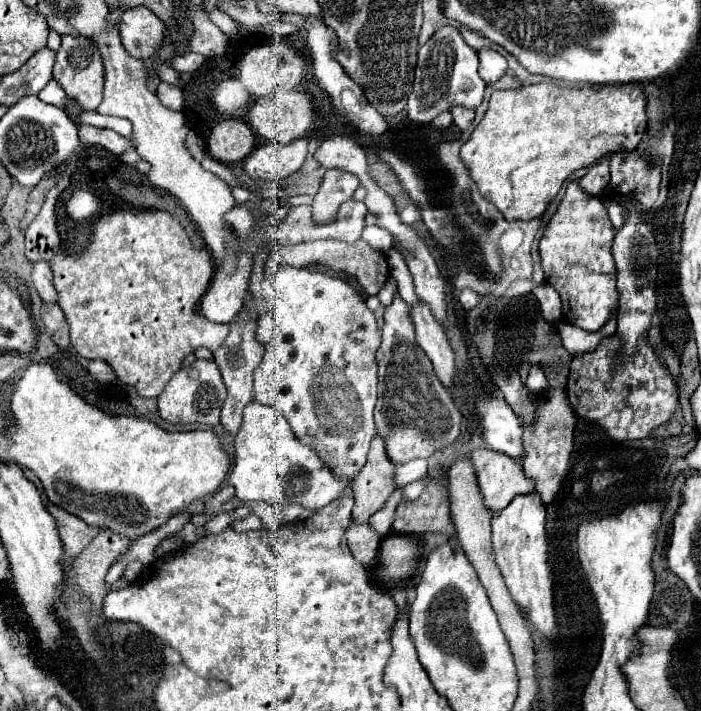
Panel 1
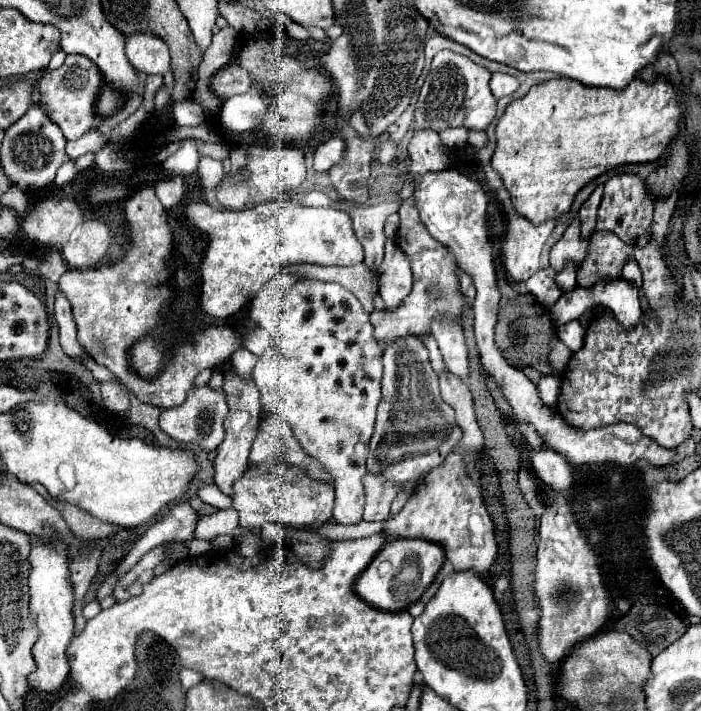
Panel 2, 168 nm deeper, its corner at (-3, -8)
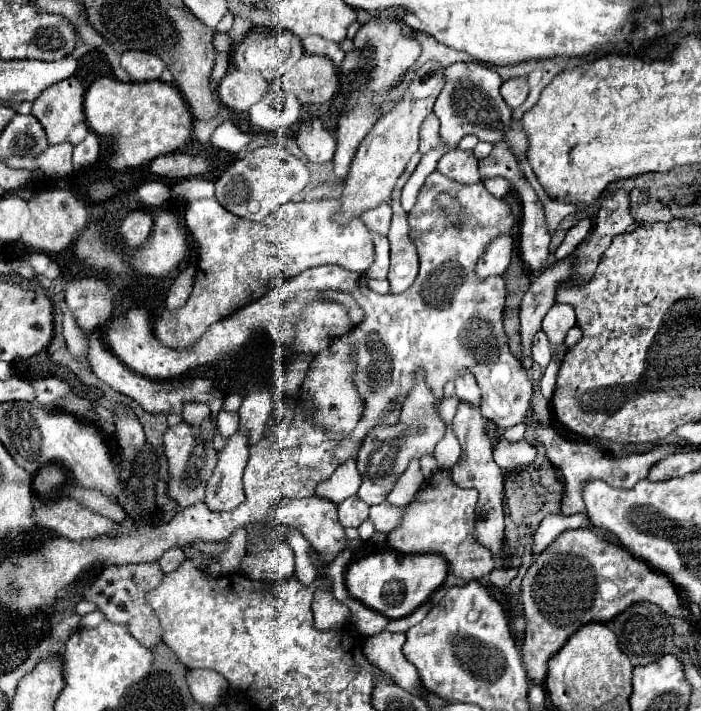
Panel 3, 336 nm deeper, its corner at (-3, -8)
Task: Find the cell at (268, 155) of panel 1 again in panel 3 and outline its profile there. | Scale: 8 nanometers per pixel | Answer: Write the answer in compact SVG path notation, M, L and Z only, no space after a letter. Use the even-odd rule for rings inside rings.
M276 145L258 147L248 151L244 157L236 159L218 179L216 179L216 199L218 203L238 217L246 217L250 221L262 221L270 215L278 205L288 203L298 195L308 183L308 167L286 149Z

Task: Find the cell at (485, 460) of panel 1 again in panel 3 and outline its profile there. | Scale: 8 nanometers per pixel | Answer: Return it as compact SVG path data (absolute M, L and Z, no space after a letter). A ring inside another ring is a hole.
M440 469L432 473L416 497L404 507L402 523L396 531L388 533L388 547L400 553L440 553L446 557L450 571L464 579L482 579L494 571L494 557L488 547L474 539L474 511L478 493L474 489L462 489L450 479L450 471Z

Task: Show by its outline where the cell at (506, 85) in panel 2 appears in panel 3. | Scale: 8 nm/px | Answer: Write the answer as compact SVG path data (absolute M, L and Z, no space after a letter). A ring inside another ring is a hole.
M516 77L516 79L506 79L500 87L500 95L502 99L514 109L518 105L524 103L526 95L528 95L528 81L526 77Z

